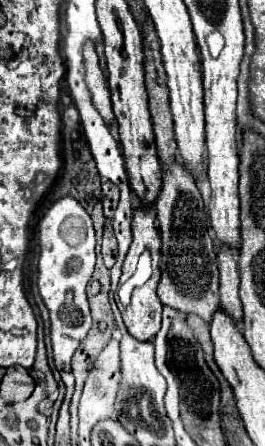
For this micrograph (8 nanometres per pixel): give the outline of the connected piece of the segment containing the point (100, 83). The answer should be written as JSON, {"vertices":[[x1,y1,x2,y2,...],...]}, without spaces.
{"vertices":[[86,43,84,57,86,57,86,83,90,87,94,107,100,111,100,115,106,119,106,123,110,123,110,127,114,127,116,121,114,121,114,113,110,107,110,89,108,89,104,71,100,67,100,59,98,59,92,43]]}

